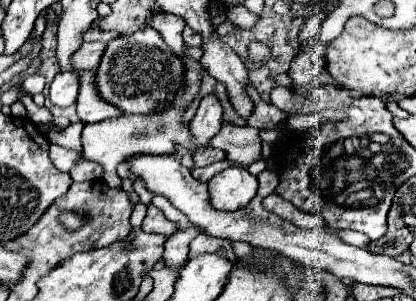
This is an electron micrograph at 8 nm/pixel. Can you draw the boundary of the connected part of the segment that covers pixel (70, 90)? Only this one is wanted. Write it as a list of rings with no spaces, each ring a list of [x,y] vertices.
[[[61,72],[53,78],[51,82],[51,88],[49,88],[49,98],[55,106],[71,106],[75,104],[75,98],[77,98],[77,90],[79,90],[79,82],[77,82],[77,76],[75,74],[67,74],[67,72]]]

